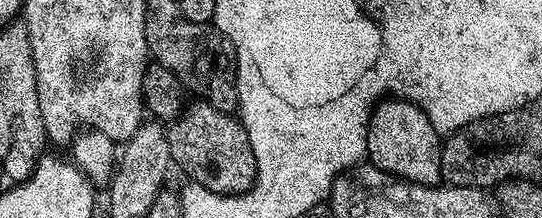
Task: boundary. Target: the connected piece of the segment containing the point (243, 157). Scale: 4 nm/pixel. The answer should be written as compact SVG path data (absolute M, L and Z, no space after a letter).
M195 99L170 122L166 135L172 162L180 165L184 175L194 184L214 193L232 194L245 193L254 183L253 151L243 133L242 123L228 110L219 109L206 99Z

